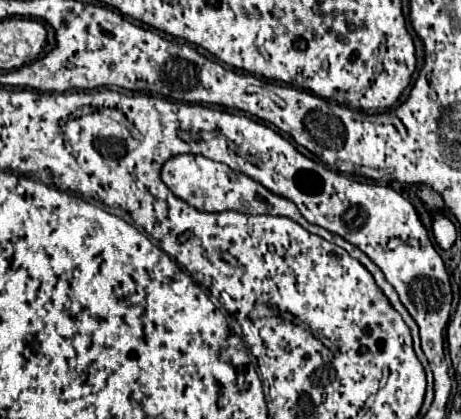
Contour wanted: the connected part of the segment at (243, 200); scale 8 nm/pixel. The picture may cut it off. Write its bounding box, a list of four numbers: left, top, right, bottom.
[162,154,418,332]

